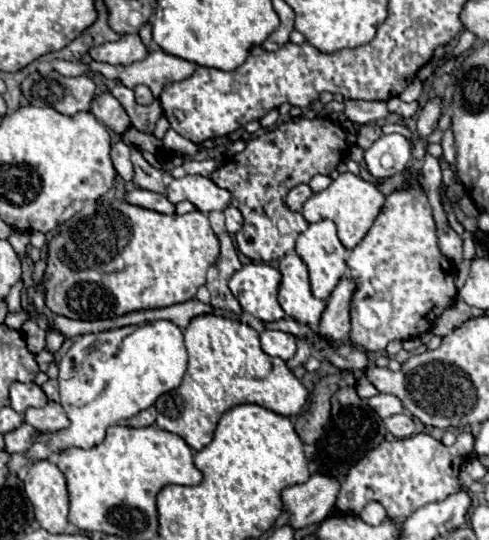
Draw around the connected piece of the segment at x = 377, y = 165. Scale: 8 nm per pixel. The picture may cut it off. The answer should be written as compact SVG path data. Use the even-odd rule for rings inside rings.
M402 134L380 136L366 152L364 160L372 176L390 178L402 172L412 156L412 144Z

